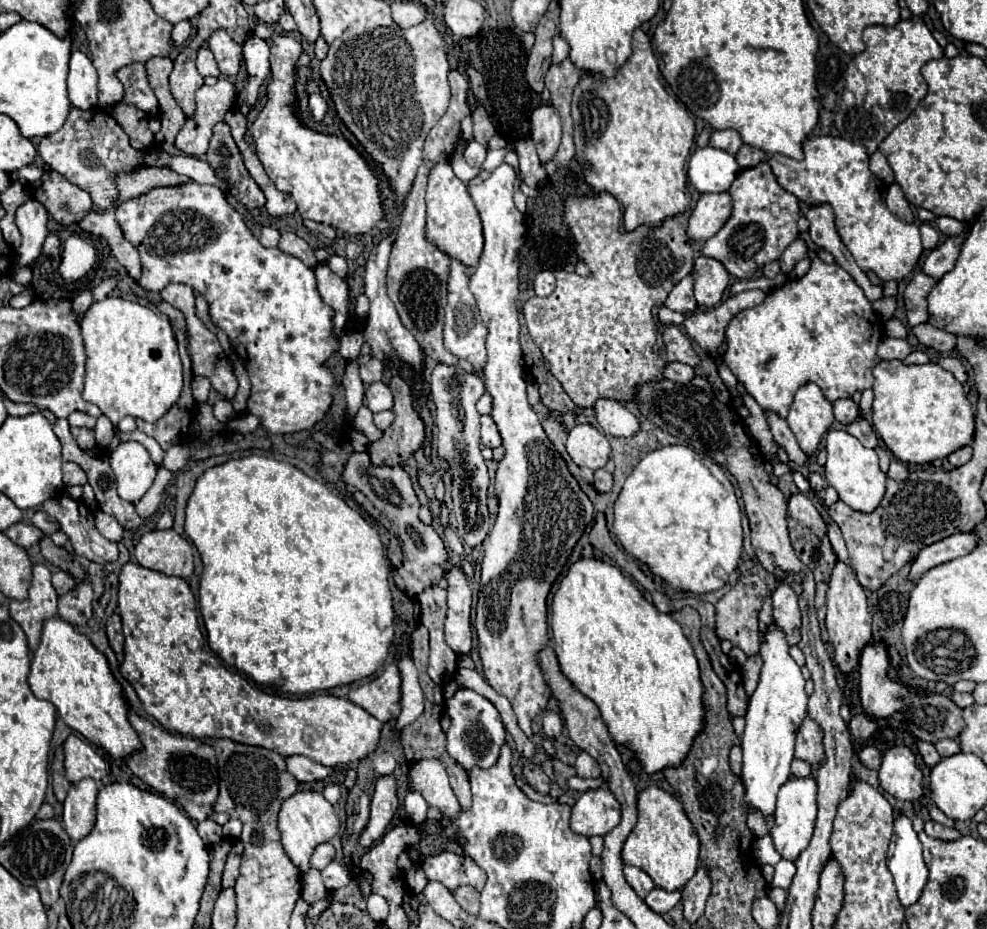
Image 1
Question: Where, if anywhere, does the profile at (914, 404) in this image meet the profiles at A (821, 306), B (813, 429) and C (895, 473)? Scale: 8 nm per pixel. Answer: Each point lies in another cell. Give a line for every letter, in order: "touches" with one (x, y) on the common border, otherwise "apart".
A: touches (873, 374)
B: apart
C: touches (900, 460)

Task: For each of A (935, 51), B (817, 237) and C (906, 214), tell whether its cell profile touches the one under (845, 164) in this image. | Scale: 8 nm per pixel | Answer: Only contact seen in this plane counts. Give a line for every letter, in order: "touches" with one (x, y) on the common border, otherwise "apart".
A: touches (854, 143)
B: touches (839, 234)
C: touches (893, 213)

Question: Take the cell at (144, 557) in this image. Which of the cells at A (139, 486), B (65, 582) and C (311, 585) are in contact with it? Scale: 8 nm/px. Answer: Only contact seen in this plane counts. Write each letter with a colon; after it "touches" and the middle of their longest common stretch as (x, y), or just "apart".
A: apart
B: apart
C: touches (189, 541)

